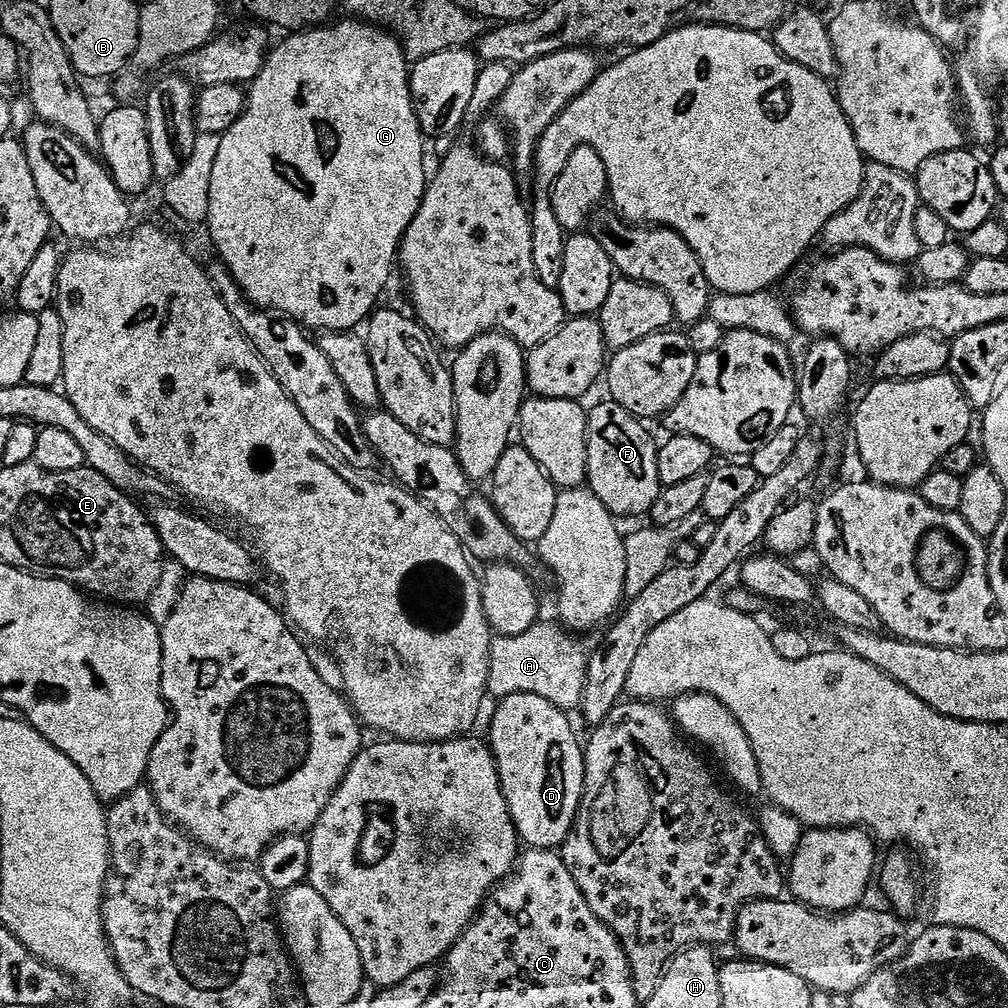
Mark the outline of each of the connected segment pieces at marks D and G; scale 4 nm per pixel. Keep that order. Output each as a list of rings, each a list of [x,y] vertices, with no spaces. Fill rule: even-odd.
[[[514,694],[499,701],[492,716],[492,740],[490,747],[496,756],[496,768],[500,771],[500,786],[508,803],[508,812],[516,827],[516,835],[529,849],[556,850],[563,845],[576,822],[576,812],[584,793],[584,748],[576,741],[576,732],[568,721],[569,713],[555,708],[538,694]]]
[[[359,18],[347,19],[340,21],[337,19],[335,22],[329,22],[323,26],[285,35],[285,40],[277,48],[275,45],[269,51],[268,58],[264,62],[264,68],[256,75],[256,79],[251,81],[250,87],[247,89],[244,113],[240,115],[238,122],[234,122],[234,126],[230,126],[228,132],[219,137],[217,144],[220,145],[216,148],[216,157],[212,160],[212,173],[209,174],[208,185],[206,185],[206,191],[210,198],[210,210],[208,211],[208,219],[206,221],[208,236],[212,239],[212,244],[216,247],[217,254],[220,255],[217,256],[219,263],[228,269],[228,273],[236,280],[236,285],[244,292],[244,297],[258,308],[271,310],[273,313],[279,314],[287,319],[295,320],[305,330],[321,328],[319,331],[324,334],[330,332],[351,332],[359,329],[359,324],[361,323],[361,327],[371,317],[377,305],[381,303],[380,295],[383,294],[384,287],[387,286],[388,279],[392,276],[392,267],[395,269],[398,264],[400,241],[403,240],[406,230],[410,226],[410,222],[414,222],[414,218],[418,214],[420,204],[424,200],[424,189],[426,187],[426,172],[424,176],[424,143],[426,143],[426,137],[424,131],[420,128],[416,111],[412,105],[412,91],[408,85],[410,79],[410,61],[405,53],[404,45],[391,32],[375,24],[367,23]]]

